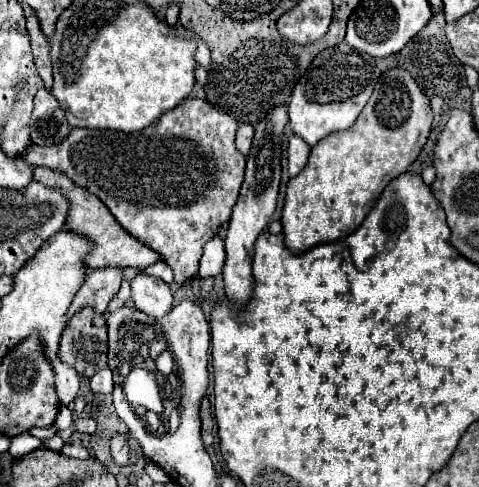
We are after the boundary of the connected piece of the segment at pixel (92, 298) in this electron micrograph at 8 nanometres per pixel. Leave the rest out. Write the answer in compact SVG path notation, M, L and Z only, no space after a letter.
M102 267L102 269L88 271L86 283L74 295L74 301L72 301L66 317L80 311L82 307L92 307L94 311L100 311L100 313L106 311L110 299L120 289L122 271L124 271L122 267Z

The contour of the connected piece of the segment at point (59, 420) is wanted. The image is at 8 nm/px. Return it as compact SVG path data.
M62 405L60 407L60 413L58 413L58 417L56 417L56 427L58 429L66 429L66 427L70 427L74 421L72 421L72 411L66 407L66 405Z

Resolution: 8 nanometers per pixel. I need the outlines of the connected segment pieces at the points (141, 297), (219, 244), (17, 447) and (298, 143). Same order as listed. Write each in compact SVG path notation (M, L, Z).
M138 273L130 285L132 285L132 299L136 309L144 311L156 321L160 321L174 307L172 291L162 279Z
M216 235L204 245L204 253L200 259L200 277L220 275L224 269L224 259L226 259L224 239L220 235Z
M26 432L16 437L11 438L11 445L8 452L13 458L22 457L32 452L32 449L38 449L42 445L40 439L32 437L30 433Z
M294 135L288 143L288 173L290 173L290 177L298 175L304 169L308 155L310 155L310 145L304 139L300 139L298 135Z

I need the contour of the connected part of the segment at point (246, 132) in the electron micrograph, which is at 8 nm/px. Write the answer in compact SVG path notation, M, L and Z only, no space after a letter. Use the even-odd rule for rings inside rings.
M242 123L236 131L236 147L242 155L246 155L250 151L252 145L252 137L254 137L254 127L250 123Z

